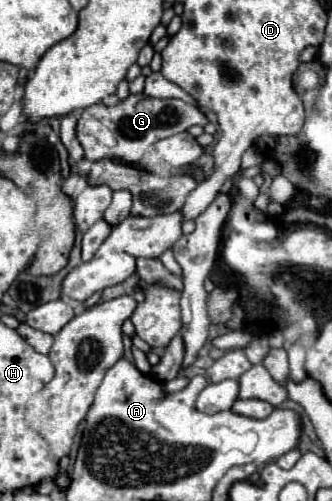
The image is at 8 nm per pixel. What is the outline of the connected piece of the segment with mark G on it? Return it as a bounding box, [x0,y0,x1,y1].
[77,94,207,164]

